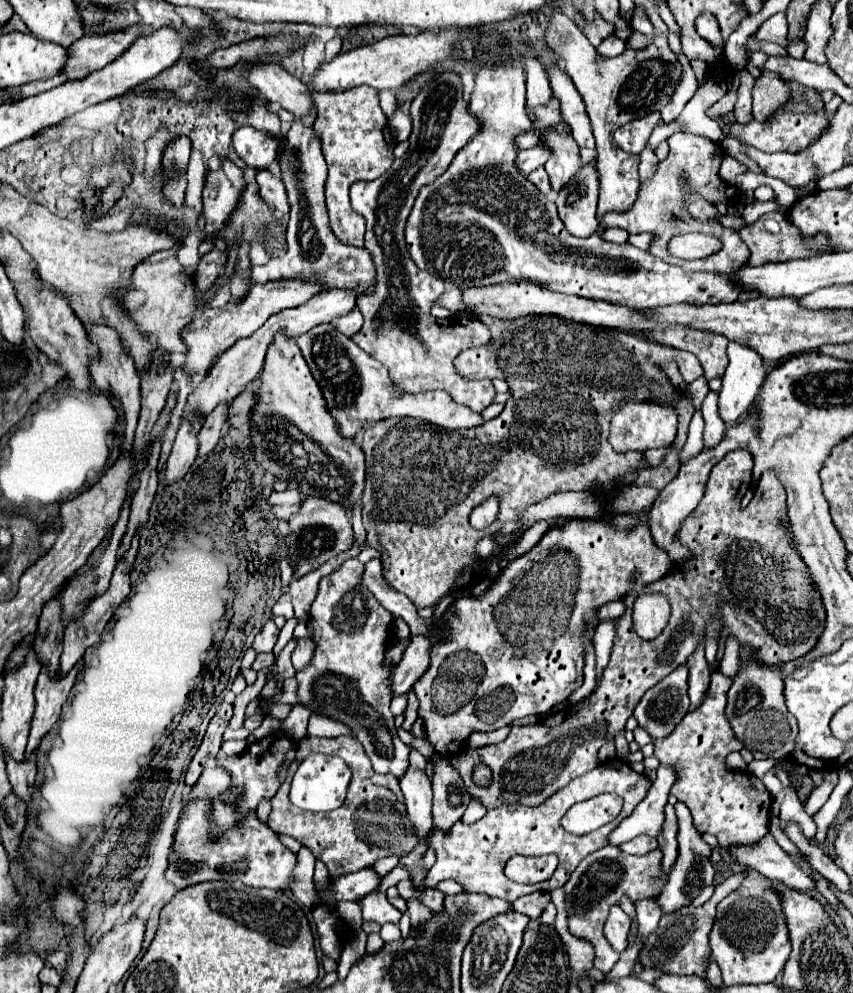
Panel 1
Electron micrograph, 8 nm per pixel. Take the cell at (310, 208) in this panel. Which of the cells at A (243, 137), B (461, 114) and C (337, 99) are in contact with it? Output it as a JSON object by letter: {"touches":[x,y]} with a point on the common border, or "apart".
{"A":{"touches":[279,150]},"B":{"touches":[374,269]},"C":{"touches":[325,195]}}

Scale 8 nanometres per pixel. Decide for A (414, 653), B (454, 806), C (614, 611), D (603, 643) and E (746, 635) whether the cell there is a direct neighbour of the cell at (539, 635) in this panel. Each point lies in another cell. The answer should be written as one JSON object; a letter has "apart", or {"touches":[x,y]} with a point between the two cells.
{"A":{"touches":[428,663]},"B":{"touches":[442,756]},"C":{"touches":[604,604]},"D":{"touches":[594,633]},"E":{"touches":[650,591]}}

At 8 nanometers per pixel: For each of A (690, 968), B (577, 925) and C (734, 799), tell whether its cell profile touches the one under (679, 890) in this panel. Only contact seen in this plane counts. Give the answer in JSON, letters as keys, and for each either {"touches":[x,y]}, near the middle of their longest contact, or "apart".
{"A":{"touches":[678,910]},"B":{"touches":[660,890]},"C":{"touches":[690,815]}}

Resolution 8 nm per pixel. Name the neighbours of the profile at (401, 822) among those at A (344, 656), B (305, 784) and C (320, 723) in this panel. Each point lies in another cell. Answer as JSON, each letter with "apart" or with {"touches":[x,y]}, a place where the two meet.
{"A":{"touches":[371,761]},"B":{"touches":[347,785]},"C":{"touches":[329,736]}}

